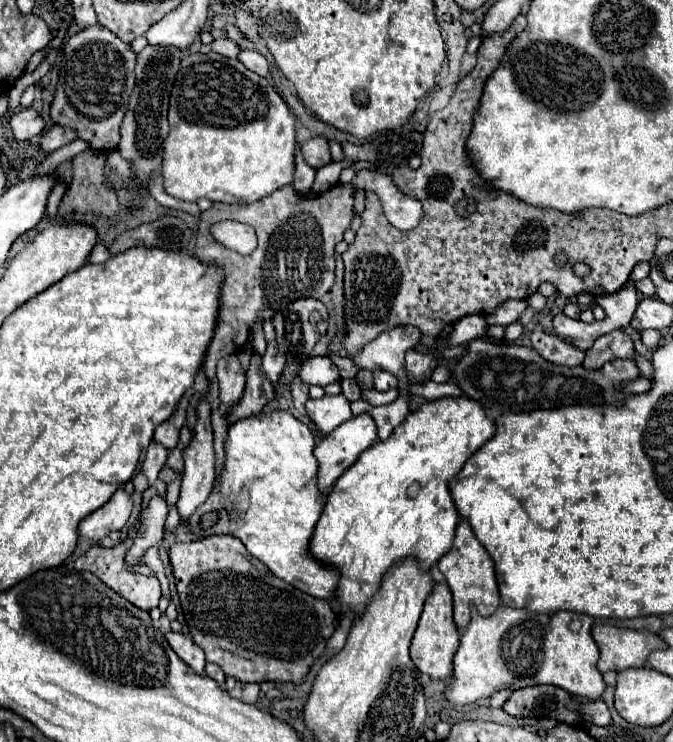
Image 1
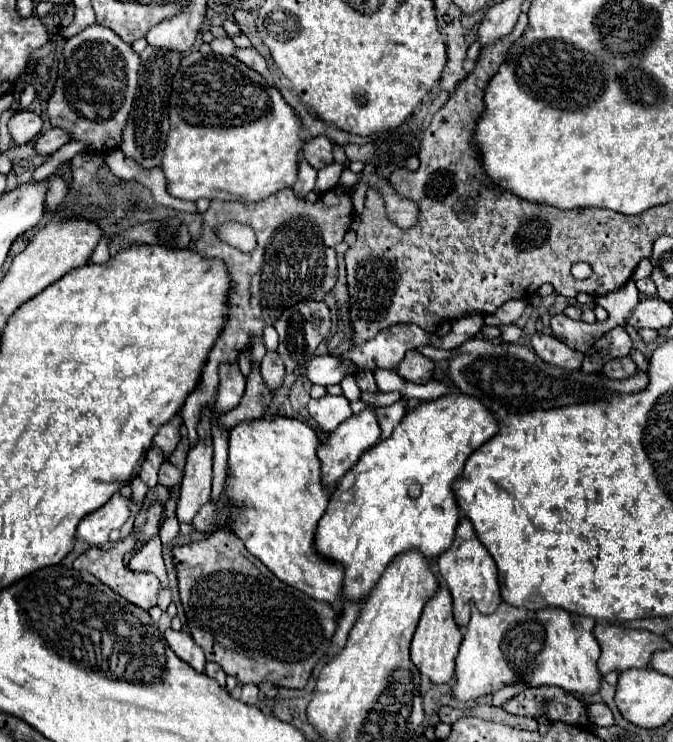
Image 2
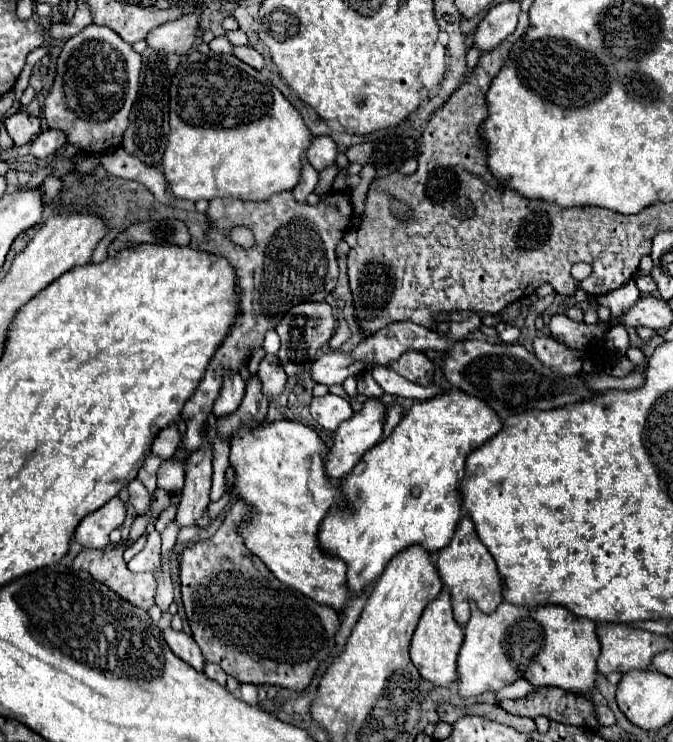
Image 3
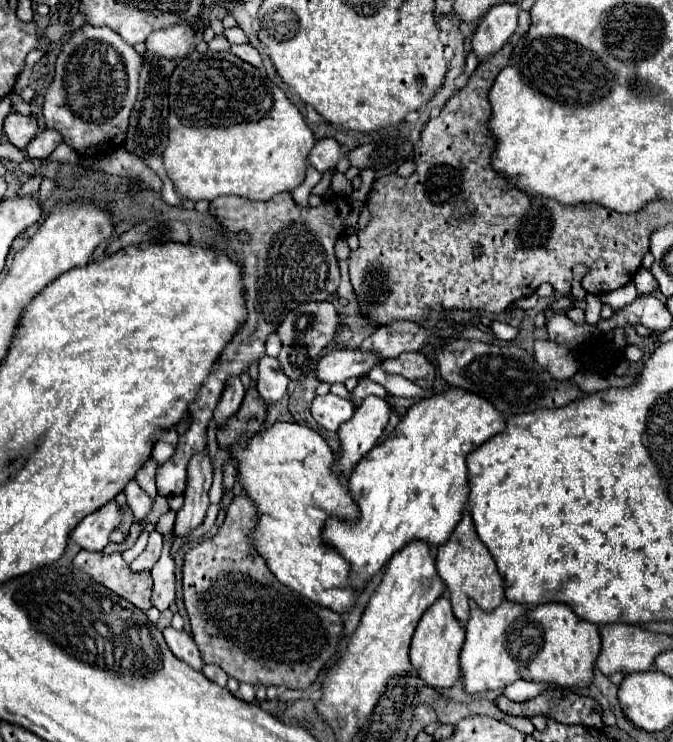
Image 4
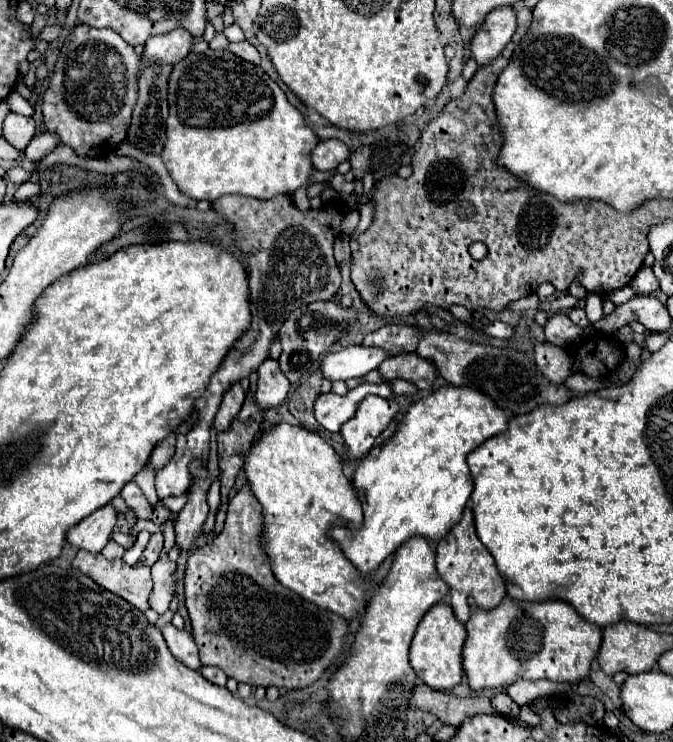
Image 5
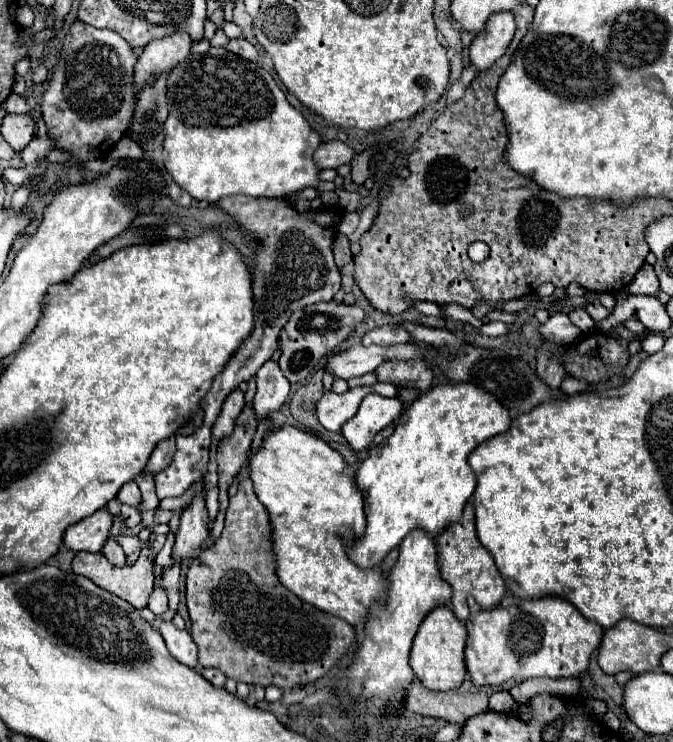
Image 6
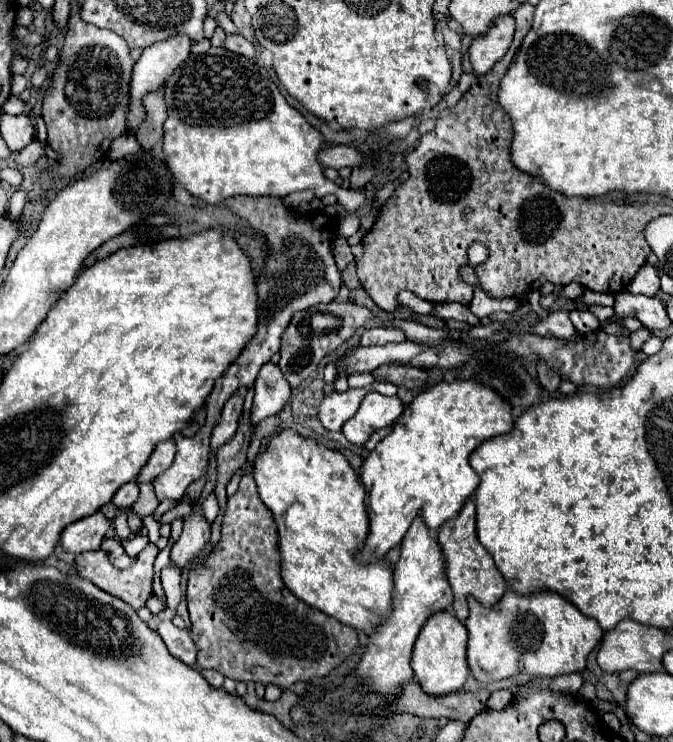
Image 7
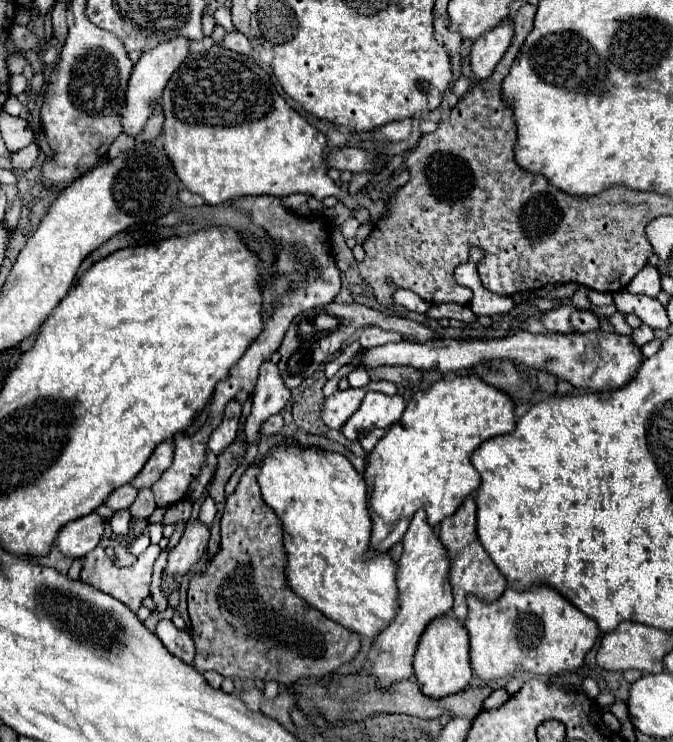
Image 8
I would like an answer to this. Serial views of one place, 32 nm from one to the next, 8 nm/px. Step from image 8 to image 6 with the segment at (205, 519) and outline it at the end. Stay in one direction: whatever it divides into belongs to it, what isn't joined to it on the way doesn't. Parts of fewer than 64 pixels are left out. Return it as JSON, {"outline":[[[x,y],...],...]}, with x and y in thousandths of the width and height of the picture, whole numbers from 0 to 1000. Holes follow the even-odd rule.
{"outline":[[[315,658],[309,666],[306,666],[306,687],[309,687],[309,701],[315,704],[324,693],[324,666],[321,666],[321,658]]]}

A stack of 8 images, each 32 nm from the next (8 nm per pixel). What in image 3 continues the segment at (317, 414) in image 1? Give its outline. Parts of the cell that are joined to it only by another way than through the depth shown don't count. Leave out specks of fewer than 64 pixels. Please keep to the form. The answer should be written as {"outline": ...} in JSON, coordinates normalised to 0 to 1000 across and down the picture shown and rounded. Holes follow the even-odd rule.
{"outline":[[[484,531],[475,536],[464,536],[461,558],[481,580],[496,582],[511,566],[517,566],[526,558],[526,553],[520,539],[496,531]]]}

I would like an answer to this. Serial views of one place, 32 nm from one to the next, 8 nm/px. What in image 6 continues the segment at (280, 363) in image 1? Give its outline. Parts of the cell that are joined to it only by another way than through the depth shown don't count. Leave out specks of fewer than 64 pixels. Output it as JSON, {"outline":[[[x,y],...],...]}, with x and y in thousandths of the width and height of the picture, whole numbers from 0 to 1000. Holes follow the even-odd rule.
{"outline":[[[410,488],[392,491],[380,504],[380,534],[377,534],[377,558],[395,563],[398,558],[416,553],[431,531],[432,519]]]}

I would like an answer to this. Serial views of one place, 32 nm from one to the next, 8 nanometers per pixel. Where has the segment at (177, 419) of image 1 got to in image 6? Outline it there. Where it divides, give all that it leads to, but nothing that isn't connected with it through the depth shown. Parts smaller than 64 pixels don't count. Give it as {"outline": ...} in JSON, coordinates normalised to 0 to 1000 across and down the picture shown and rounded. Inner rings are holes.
{"outline":[[[250,590],[250,593],[244,593],[244,596],[238,596],[232,604],[229,604],[229,609],[226,609],[226,615],[223,615],[223,620],[220,620],[220,625],[217,625],[217,631],[211,633],[214,639],[235,639],[235,636],[241,636],[244,631],[250,631],[253,628],[253,623],[256,623],[256,617],[259,617],[259,609],[262,609],[262,598],[259,598],[259,590]]]}

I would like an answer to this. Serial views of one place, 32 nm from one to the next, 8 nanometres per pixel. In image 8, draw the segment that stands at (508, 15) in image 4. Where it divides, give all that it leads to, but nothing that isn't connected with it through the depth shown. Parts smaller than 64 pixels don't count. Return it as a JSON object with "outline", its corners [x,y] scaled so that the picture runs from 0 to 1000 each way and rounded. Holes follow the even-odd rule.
{"outline":[[[752,30],[743,32],[743,38],[722,43],[704,57],[698,70],[698,86],[701,86],[704,105],[710,111],[731,102],[737,86],[743,84],[743,78],[758,62],[758,54],[761,54],[761,32]]]}

